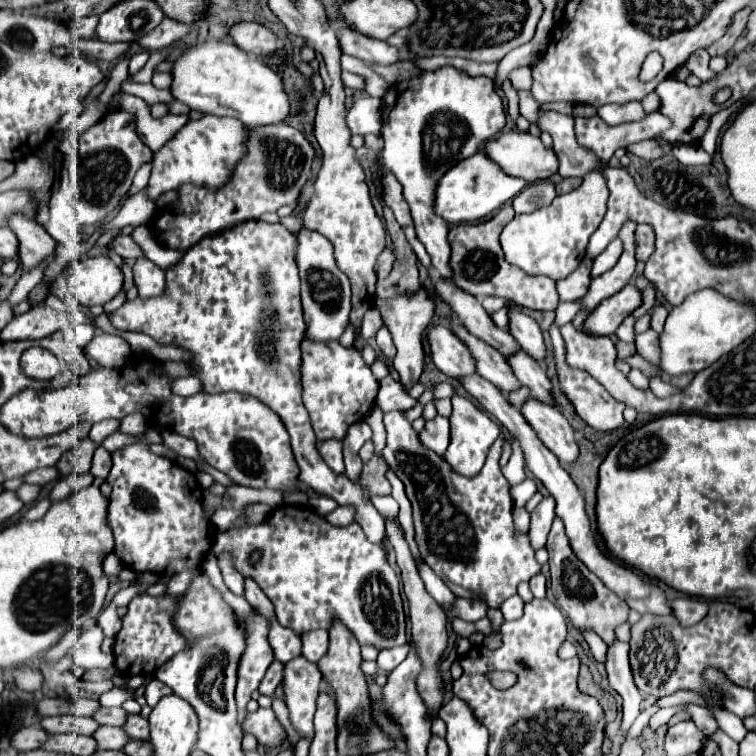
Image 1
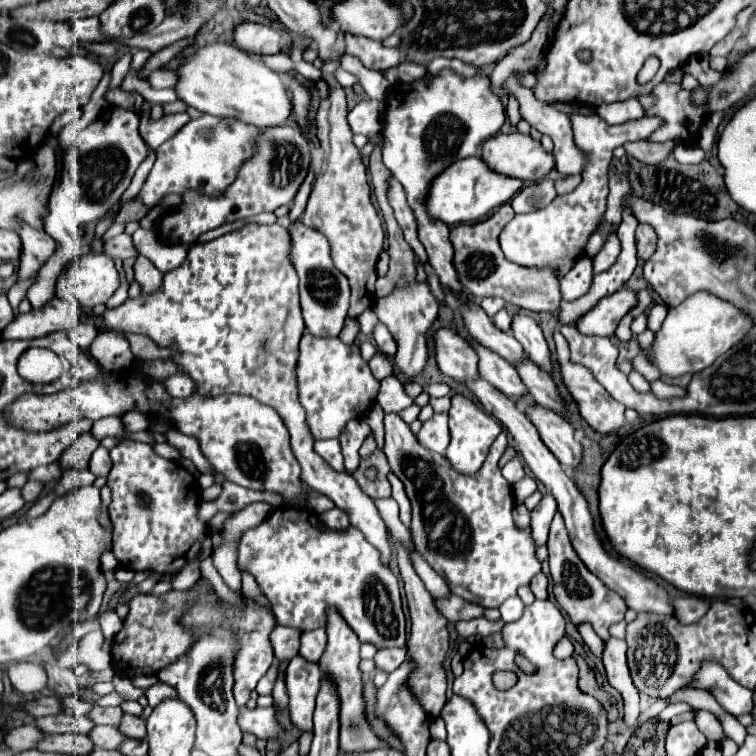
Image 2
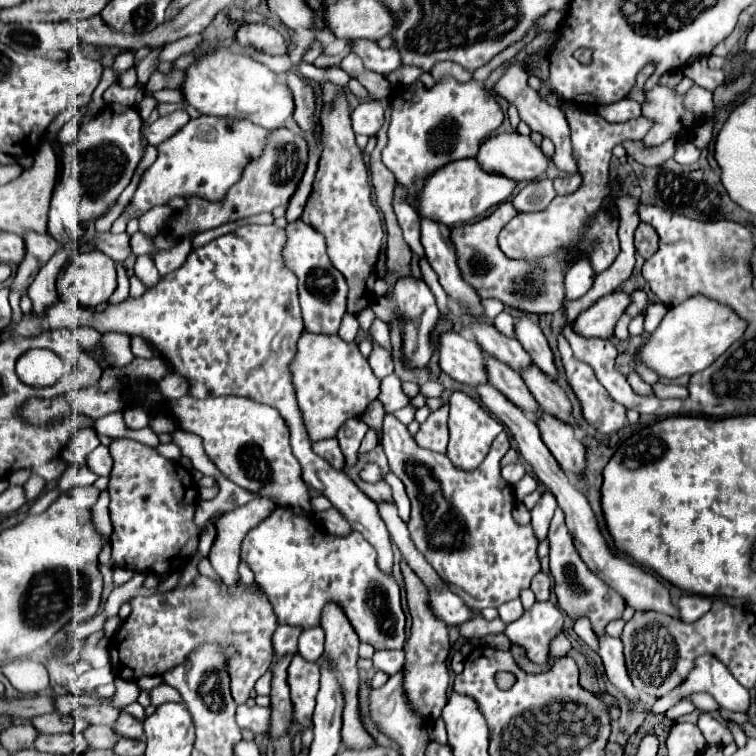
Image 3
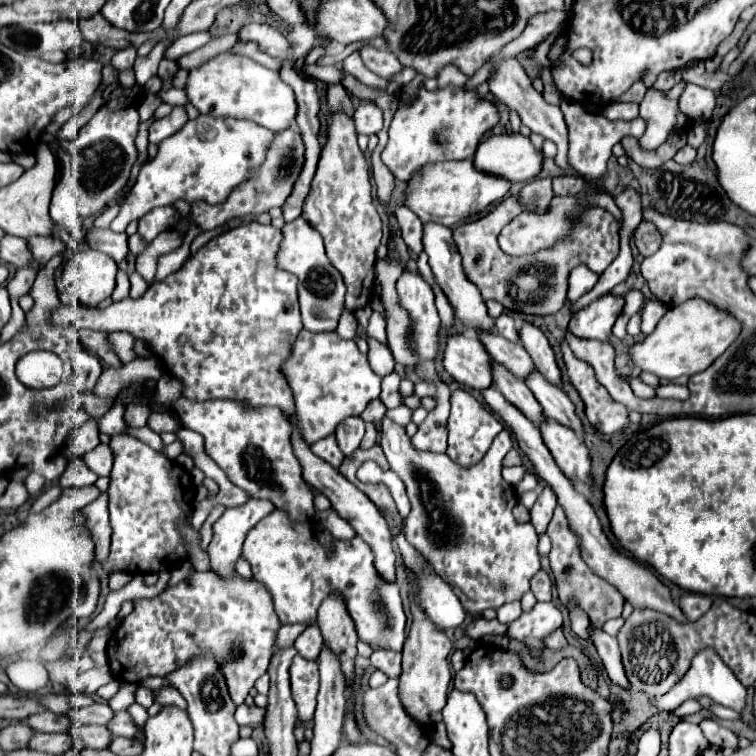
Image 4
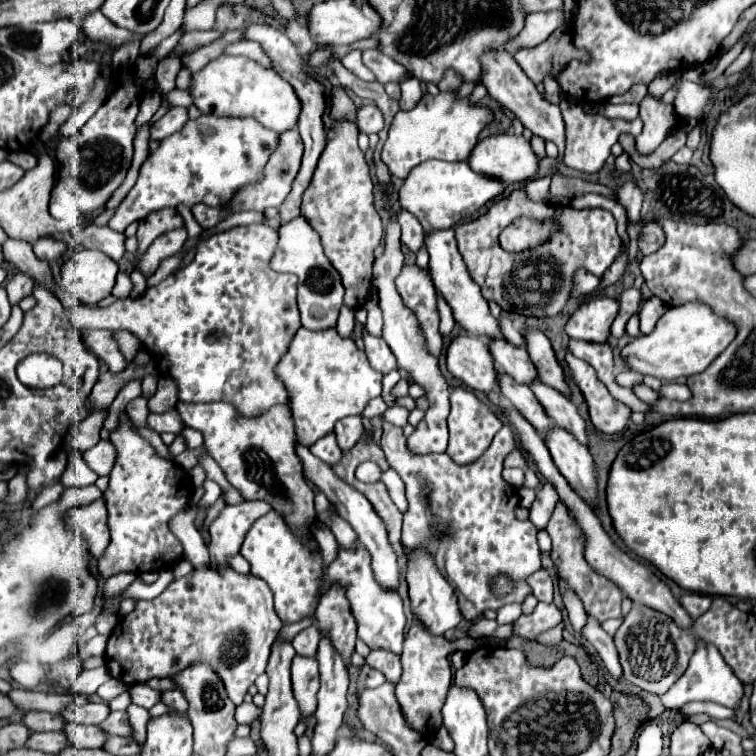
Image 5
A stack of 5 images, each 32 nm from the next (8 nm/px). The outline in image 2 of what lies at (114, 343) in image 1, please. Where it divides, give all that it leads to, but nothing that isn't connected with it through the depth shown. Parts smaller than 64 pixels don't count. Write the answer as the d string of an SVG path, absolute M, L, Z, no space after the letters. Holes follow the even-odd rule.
M100 332L96 340L90 344L88 354L104 368L104 370L120 370L128 366L134 358L130 352L130 344L116 332Z

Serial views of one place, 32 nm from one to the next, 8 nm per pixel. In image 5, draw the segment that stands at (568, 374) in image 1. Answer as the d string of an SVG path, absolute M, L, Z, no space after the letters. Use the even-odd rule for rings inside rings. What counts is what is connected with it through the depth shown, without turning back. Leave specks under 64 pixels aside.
M570 350L566 352L566 362L574 384L580 388L588 404L588 414L594 428L604 434L614 434L624 430L630 422L630 408L614 400L608 388L598 380L594 368L584 360L578 360Z

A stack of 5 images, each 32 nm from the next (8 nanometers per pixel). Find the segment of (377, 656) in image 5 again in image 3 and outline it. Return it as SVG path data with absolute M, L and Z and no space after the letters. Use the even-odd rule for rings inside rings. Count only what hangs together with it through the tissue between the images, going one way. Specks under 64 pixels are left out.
M378 650L374 654L372 662L374 662L374 668L378 668L386 674L398 672L404 664L404 650Z

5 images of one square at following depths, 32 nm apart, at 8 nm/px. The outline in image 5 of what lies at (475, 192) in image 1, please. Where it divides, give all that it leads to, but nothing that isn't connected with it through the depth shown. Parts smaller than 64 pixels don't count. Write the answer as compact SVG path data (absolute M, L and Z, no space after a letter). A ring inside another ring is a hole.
M428 160L416 166L410 172L408 180L404 180L400 188L400 206L412 212L426 232L432 228L452 228L468 218L468 214L474 214L488 202L500 198L506 188L508 184L504 184L502 180L474 172L468 162Z

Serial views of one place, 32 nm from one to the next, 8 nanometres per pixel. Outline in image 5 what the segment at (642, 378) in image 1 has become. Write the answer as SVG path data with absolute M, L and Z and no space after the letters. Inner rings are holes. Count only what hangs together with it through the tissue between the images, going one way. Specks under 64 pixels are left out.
M636 384L636 386L634 386L634 394L636 394L640 400L650 402L650 404L658 398L658 394L656 394L650 386L646 386L646 384Z

